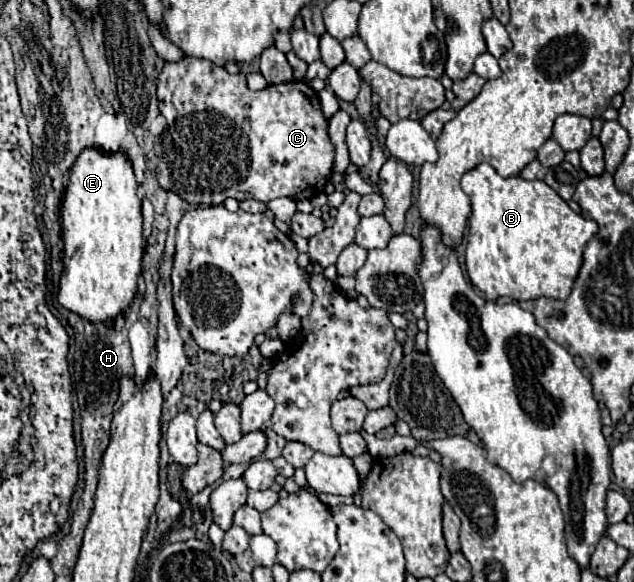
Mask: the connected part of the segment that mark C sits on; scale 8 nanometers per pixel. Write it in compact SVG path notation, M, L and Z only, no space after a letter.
M182 57L176 63L164 63L164 69L156 81L156 89L158 89L160 113L168 121L168 129L162 133L162 157L160 157L162 161L158 163L158 171L156 171L158 183L164 191L178 193L186 203L190 203L190 205L222 205L228 197L234 197L238 201L252 197L262 203L270 203L276 197L290 197L294 201L304 201L304 199L312 199L314 195L322 193L326 183L330 181L332 165L334 165L334 147L330 145L330 139L326 133L328 121L322 115L318 93L308 83L290 81L290 83L282 83L282 85L268 85L262 91L252 91L252 89L248 89L246 77L242 73L230 75L224 67L218 67L212 61L198 61L198 59Z

